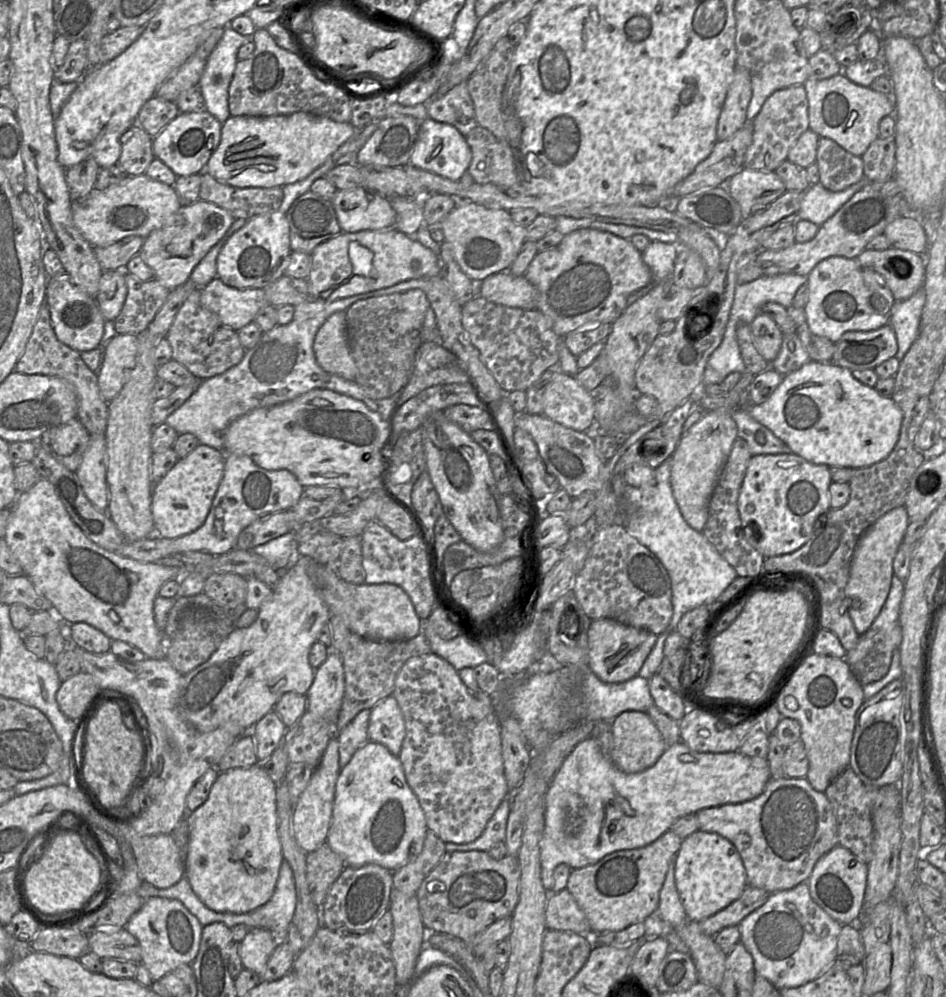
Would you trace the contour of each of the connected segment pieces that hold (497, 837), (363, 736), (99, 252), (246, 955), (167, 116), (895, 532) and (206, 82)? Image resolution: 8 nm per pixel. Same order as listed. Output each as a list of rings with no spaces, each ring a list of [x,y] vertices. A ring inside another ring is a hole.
[[[510,793],[510,795],[508,795],[498,806],[479,838],[468,844],[445,843],[446,851],[488,852],[496,843],[505,842],[507,821],[511,809],[511,794],[512,793]]]
[[[370,709],[362,710],[344,729],[336,734],[339,743],[340,769],[345,767],[354,753],[369,741],[368,724],[370,712]]]
[[[127,236],[106,247],[94,247],[95,256],[105,270],[125,270],[129,260],[139,254],[144,238]]]
[[[250,928],[240,943],[239,953],[243,967],[255,972],[261,979],[268,959],[277,945],[278,942],[269,930]]]
[[[154,96],[141,108],[137,124],[154,138],[179,113],[180,111],[174,102]]]
[[[904,506],[888,511],[875,521],[859,538],[851,561],[845,596],[847,612],[859,635],[865,634],[879,615],[890,591],[893,561],[904,539],[909,517]]]
[[[230,26],[224,27],[224,34],[209,55],[198,88],[204,98],[206,111],[223,124],[231,115],[229,112],[229,86],[238,62],[239,48],[253,42],[251,35],[242,35]]]

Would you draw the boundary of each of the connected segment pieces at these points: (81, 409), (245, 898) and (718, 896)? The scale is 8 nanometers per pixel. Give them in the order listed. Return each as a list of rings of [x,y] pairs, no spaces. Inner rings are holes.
[[[46,303],[42,304],[37,321],[33,327],[32,333],[25,346],[22,356],[15,365],[15,371],[23,374],[43,374],[59,377],[71,384],[77,397],[77,418],[86,428],[90,436],[105,434],[107,428],[108,408],[107,403],[102,399],[97,383],[97,374],[91,371],[82,361],[80,352],[70,348],[58,340],[50,317],[49,307]]]
[[[260,764],[222,771],[214,782],[207,800],[195,811],[187,813],[187,821],[190,827],[190,839],[185,858],[185,877],[188,879],[198,898],[211,910],[221,913],[244,914],[263,906],[272,897],[278,881],[280,867],[284,859],[278,833],[278,815],[276,809],[277,785],[278,784],[270,778]]]
[[[698,830],[682,839],[675,863],[675,885],[688,919],[700,922],[736,901],[747,887],[747,877],[741,856],[729,840],[717,833]]]

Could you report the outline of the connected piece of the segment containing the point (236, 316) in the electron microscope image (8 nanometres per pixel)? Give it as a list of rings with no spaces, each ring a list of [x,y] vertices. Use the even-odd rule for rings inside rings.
[[[218,276],[201,288],[201,305],[216,314],[221,323],[238,332],[241,328],[254,322],[260,309],[269,305],[264,289],[237,289],[226,285]]]

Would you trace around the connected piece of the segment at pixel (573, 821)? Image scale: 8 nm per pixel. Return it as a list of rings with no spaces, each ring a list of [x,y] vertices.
[[[589,737],[567,756],[545,794],[545,827],[540,841],[542,884],[548,892],[552,890],[554,870],[559,864],[566,864],[572,870],[584,868],[613,852],[650,845],[670,830],[677,819],[687,814],[753,800],[762,794],[770,779],[766,758],[748,757],[739,751],[699,753],[681,741],[668,746],[652,767],[643,772],[627,774],[605,756],[596,739]]]

